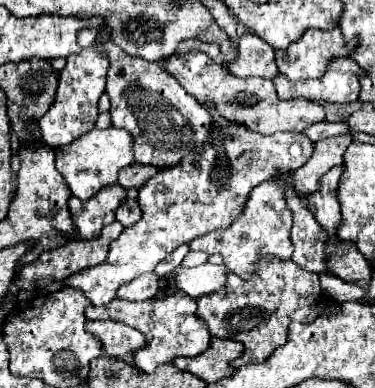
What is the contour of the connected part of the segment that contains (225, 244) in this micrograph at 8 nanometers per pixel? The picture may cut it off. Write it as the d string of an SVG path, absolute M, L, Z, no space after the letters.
M268 180L256 186L256 190L252 190L240 218L236 218L224 230L216 230L212 234L206 234L204 238L196 238L190 244L190 250L202 250L206 254L220 254L230 272L234 272L236 276L244 280L246 278L250 280L254 272L258 270L260 258L268 256L268 258L290 260L292 256L290 228L292 228L292 214L284 202L284 188L276 180Z

